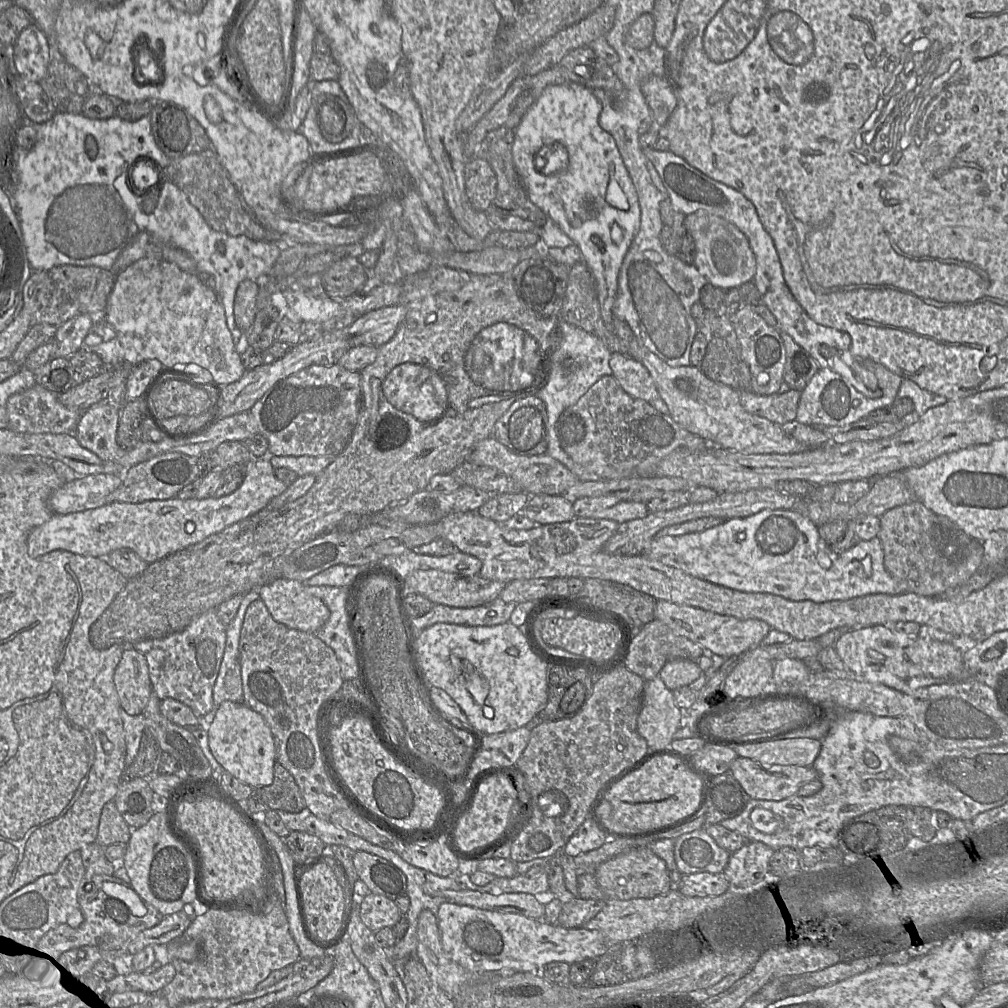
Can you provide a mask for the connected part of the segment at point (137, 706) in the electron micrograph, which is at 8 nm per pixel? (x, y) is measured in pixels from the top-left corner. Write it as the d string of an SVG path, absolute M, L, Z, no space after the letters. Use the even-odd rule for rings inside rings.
M126 647L114 673L119 703L127 714L142 714L152 694L146 658L132 647Z

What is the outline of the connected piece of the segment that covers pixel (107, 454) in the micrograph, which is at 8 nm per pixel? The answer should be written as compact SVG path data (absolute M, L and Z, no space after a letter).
M105 398L81 413L73 434L81 446L90 450L102 460L114 461L121 458L127 452L117 443L119 420L120 410L108 403L107 398Z

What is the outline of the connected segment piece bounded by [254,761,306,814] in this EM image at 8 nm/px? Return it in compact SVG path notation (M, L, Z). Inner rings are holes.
M277 761L274 763L274 780L272 784L254 788L254 790L262 803L270 810L297 814L306 808L294 778Z

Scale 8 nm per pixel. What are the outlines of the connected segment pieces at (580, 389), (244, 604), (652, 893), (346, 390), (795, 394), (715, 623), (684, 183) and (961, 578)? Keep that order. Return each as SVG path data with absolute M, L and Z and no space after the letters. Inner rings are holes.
M559 320L560 342L551 359L545 360L546 383L537 395L546 405L548 416L547 454L564 464L580 481L597 481L601 478L576 463L561 447L557 436L557 421L565 409L575 405L579 399L603 376L613 375L610 367L612 352L601 339L585 330Z
M253 589L244 594L235 617L226 626L224 655L213 688L214 707L219 707L223 701L243 703L244 694L239 661L240 631L248 606L258 599L260 599L259 589Z
M635 848L601 863L594 875L606 895L606 899L629 900L653 898L673 889L667 865L648 848Z
M339 364L313 365L280 381L250 413L259 433L268 440L268 456L337 456L350 441L361 402L359 371L349 371Z
M790 389L785 393L757 395L749 390L740 390L740 402L749 413L784 425L796 420L801 392Z
M657 600L654 616L655 619L666 624L675 634L684 636L724 658L744 655L762 645L762 640L771 629L766 622L759 619L741 620L733 616L721 615L701 608L680 605L665 600Z
M644 148L643 153L655 166L675 209L686 216L699 210L707 211L729 221L744 233L756 258L756 274L752 281L761 295L763 304L775 316L778 329L788 333L817 361L821 369L830 369L847 378L860 393L868 398L880 398L883 390L866 388L860 375L854 369L850 355L850 335L816 323L791 293L785 282L774 242L762 225L754 204L741 192L708 177L670 150L658 151L654 148Z
M919 500L892 508L880 516L877 537L884 551L884 566L903 593L940 596L965 583L982 568L984 548L977 540L971 539L958 557L944 554L944 545L953 528L956 527L951 522L939 518Z

